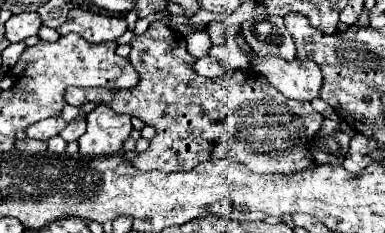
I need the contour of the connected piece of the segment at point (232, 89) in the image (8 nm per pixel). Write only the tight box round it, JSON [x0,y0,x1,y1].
[64,21,320,173]

